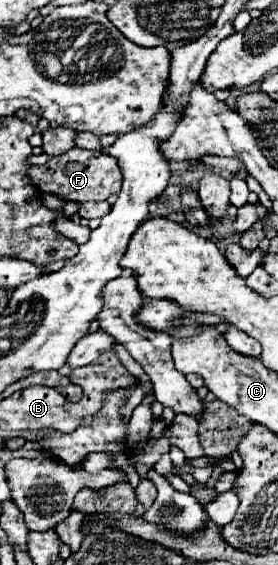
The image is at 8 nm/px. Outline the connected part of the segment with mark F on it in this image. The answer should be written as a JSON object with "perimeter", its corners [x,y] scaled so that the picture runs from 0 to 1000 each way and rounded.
{"perimeter":[[[259,260],[223,274],[180,278],[165,292],[108,292],[101,313],[144,338],[187,342],[223,356],[266,356],[281,363],[317,356],[374,356],[381,349],[424,342],[439,331],[439,299],[403,274],[288,260]]]}

